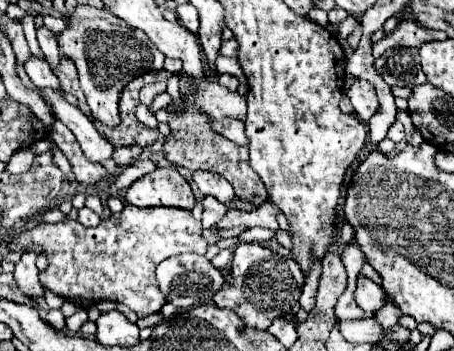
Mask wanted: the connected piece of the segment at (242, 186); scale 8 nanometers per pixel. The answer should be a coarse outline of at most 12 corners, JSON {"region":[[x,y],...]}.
{"region":[[183,103],[165,157],[223,175],[243,201],[267,199],[247,147],[217,135]]}

